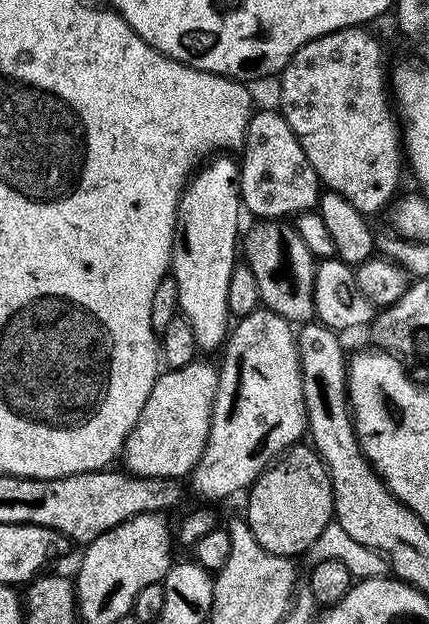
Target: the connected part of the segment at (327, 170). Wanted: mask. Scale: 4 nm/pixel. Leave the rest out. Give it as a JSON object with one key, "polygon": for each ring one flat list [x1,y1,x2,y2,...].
{"polygon":[[350,26,349,28,341,28,337,32,329,32,320,38,309,40,309,44,302,46,289,60,289,64,284,68,283,73,278,75,279,104,277,106,283,118,288,122,289,128,292,129,293,135,300,142,301,148,304,149,305,156,312,164,320,183,330,193,345,196,345,200,349,200,349,204,353,204,353,208,357,208,357,212,374,216,378,210,383,209,384,211,387,207,390,207,396,197,397,191,395,189,399,186,399,169,404,169,405,158,401,153,401,138,397,133,397,118,393,113,392,103,389,101,389,86,385,81,385,70,383,74,383,46,367,30,370,29,363,26]]}

